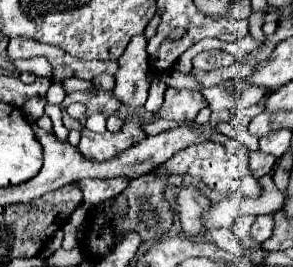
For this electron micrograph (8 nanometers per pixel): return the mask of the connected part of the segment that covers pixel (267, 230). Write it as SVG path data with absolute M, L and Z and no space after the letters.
M272 214L256 216L256 222L252 224L250 236L252 236L256 242L264 242L264 240L272 234L272 226L274 226L274 218L272 218Z

